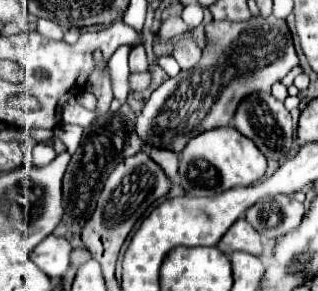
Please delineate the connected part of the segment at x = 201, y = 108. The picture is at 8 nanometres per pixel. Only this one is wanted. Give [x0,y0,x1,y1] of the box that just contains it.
[137,16,299,152]

